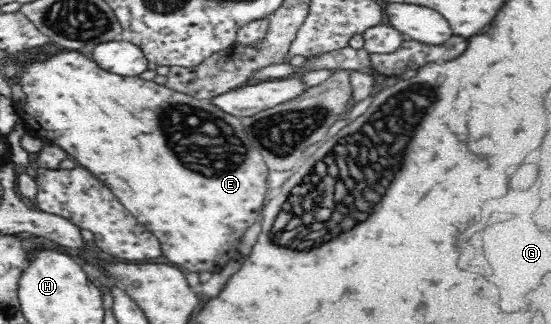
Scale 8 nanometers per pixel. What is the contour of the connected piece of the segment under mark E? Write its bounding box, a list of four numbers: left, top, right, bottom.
[20,51,268,273]

